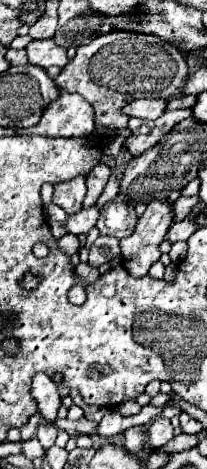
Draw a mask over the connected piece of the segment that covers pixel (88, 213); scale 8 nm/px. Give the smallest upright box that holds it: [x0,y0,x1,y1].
[50,206,100,240]

